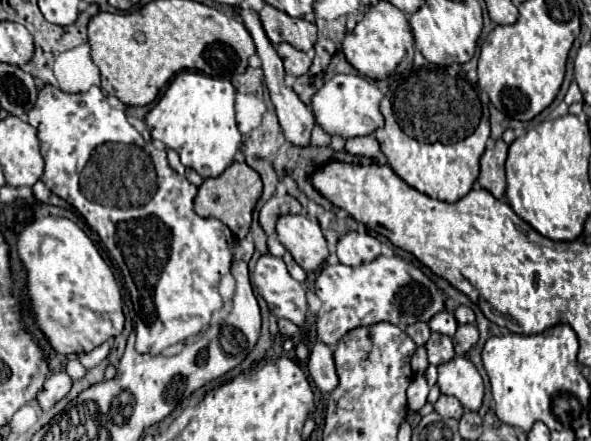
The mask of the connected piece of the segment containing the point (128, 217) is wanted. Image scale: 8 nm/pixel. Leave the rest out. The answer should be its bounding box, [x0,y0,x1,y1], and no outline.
[29,84,235,354]

